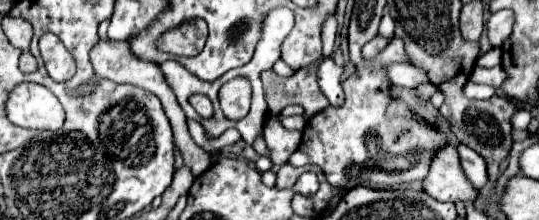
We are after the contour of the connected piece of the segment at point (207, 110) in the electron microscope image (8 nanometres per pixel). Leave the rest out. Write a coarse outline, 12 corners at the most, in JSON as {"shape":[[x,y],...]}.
{"shape":[[194,94],[197,112],[203,118],[213,115],[213,106],[208,97]]}

